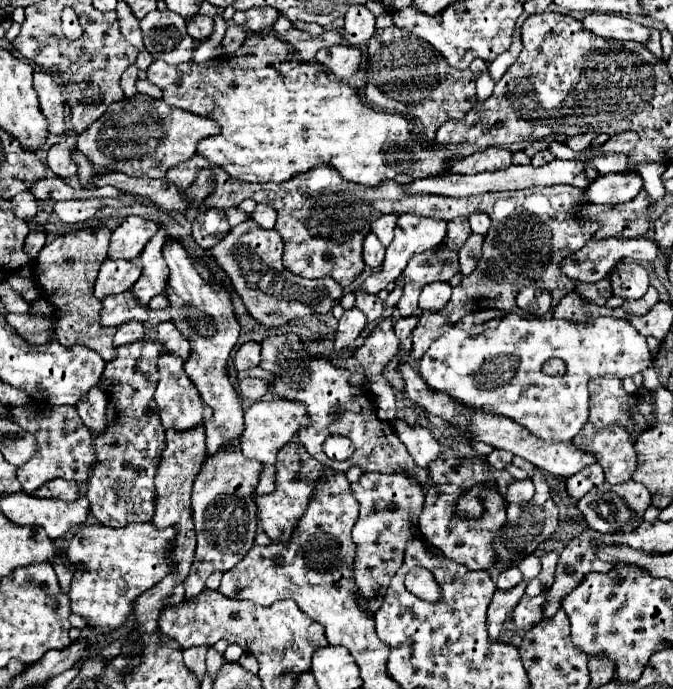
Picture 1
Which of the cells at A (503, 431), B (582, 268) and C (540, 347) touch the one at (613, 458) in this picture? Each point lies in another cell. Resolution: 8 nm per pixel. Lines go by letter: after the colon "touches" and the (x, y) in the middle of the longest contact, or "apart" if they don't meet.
A: touches (584, 450)
B: apart
C: touches (579, 431)

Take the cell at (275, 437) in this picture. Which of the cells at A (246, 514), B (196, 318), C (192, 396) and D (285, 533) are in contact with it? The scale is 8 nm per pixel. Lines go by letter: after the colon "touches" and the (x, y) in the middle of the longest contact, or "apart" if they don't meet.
A: touches (245, 456)
B: touches (243, 422)
C: apart
D: touches (281, 448)

